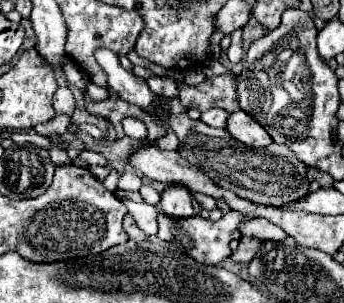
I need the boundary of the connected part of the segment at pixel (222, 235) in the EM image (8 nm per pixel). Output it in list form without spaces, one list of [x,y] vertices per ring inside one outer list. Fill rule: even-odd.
[[[231,210],[229,214],[225,214],[221,220],[217,222],[211,222],[203,216],[191,216],[191,218],[173,218],[173,216],[167,216],[163,212],[157,214],[157,222],[159,222],[159,232],[157,236],[161,240],[167,240],[167,242],[173,242],[177,244],[179,248],[183,248],[191,258],[195,258],[197,262],[205,262],[205,264],[219,264],[221,260],[225,260],[227,256],[231,256],[231,248],[229,248],[229,242],[231,242],[231,234],[233,230],[239,228],[241,222],[245,220],[251,220],[251,216],[245,216],[237,210]]]

